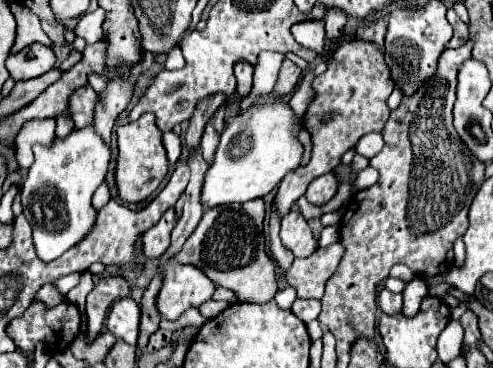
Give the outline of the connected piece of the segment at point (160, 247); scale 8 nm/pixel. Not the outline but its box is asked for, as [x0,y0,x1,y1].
[143,208,177,258]

